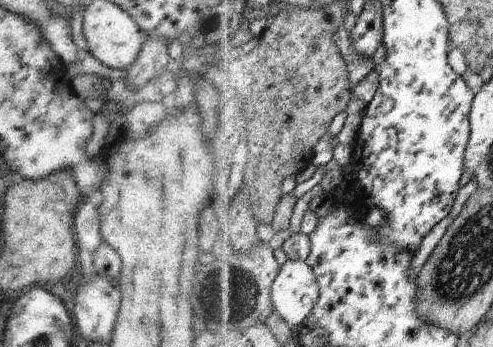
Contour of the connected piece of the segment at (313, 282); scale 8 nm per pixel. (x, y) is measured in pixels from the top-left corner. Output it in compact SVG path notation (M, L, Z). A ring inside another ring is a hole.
M290 259L281 268L273 286L273 300L277 312L290 327L311 320L320 297L320 281L308 261Z

